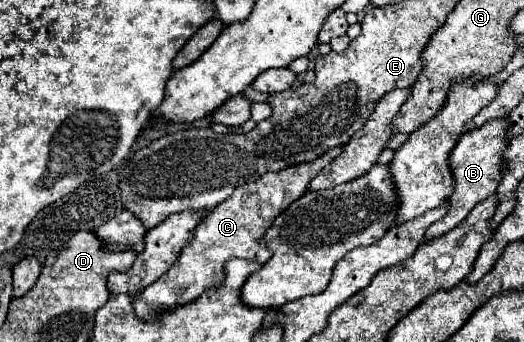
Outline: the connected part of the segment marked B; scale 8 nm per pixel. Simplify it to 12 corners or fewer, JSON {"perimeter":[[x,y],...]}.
{"perimeter":[[507,119],[463,133],[447,159],[449,213],[425,243],[495,193]]}

